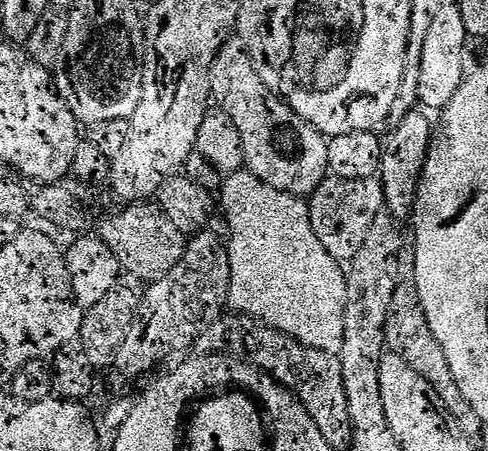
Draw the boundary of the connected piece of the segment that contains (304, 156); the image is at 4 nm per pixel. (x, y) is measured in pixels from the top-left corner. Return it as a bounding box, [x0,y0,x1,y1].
[213,37,328,197]

